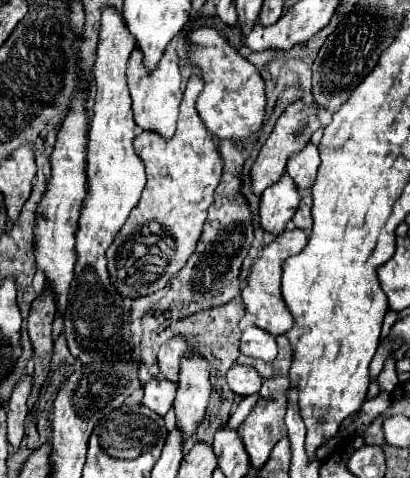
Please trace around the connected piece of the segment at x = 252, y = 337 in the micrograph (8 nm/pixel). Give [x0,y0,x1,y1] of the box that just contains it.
[239,326,277,362]

